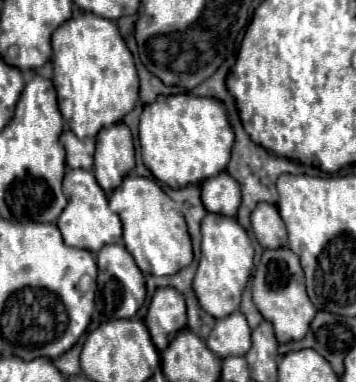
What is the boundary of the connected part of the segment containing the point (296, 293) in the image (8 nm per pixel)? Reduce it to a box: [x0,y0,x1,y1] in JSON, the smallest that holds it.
[252,248,316,344]

